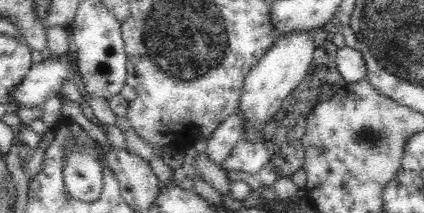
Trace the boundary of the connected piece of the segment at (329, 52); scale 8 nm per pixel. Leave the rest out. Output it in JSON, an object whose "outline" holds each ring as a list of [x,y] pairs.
{"outline":[[[326,40],[321,48],[315,49],[312,63],[310,63],[304,79],[284,98],[280,111],[264,125],[262,143],[268,149],[269,161],[274,164],[278,178],[286,176],[291,179],[296,171],[303,168],[306,152],[302,146],[302,137],[306,133],[308,123],[306,119],[308,119],[311,109],[330,99],[341,87],[347,84],[336,68],[335,61],[338,50],[339,48],[332,40]]]}

